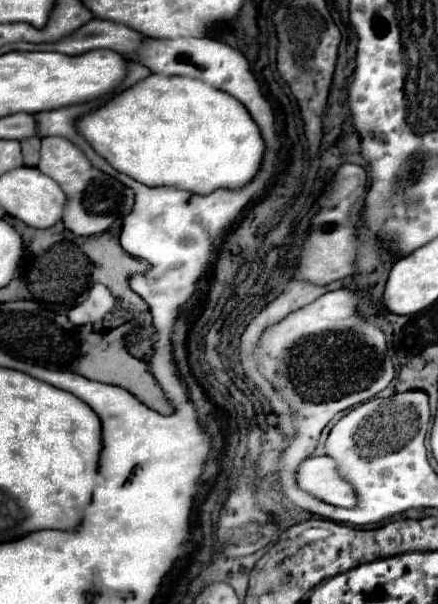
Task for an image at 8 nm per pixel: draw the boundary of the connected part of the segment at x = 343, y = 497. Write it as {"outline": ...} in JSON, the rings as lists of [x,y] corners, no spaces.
{"outline":[[[309,457],[301,461],[297,469],[297,485],[305,493],[329,505],[353,507],[357,497],[353,487],[339,475],[333,459],[329,457]]]}

